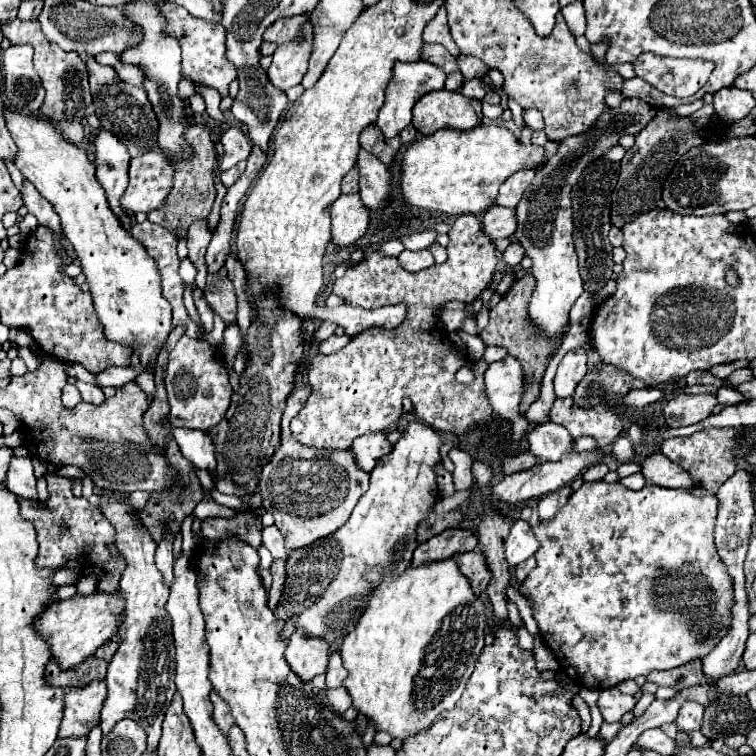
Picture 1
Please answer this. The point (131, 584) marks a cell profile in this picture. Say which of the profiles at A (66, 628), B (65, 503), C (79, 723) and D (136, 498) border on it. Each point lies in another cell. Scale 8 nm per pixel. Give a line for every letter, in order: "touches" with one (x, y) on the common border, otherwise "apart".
A: touches (120, 611)
B: touches (111, 524)
C: touches (103, 701)
D: touches (129, 505)

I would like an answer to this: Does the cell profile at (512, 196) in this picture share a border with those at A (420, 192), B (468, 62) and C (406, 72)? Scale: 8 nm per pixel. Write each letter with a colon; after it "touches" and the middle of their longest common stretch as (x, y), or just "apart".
A: touches (508, 177)
B: apart
C: apart

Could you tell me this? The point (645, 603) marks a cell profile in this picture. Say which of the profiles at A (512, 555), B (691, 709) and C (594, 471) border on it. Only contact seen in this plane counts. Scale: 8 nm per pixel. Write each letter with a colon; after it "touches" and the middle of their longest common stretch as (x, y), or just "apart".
A: touches (537, 540)
B: apart
C: touches (593, 480)

